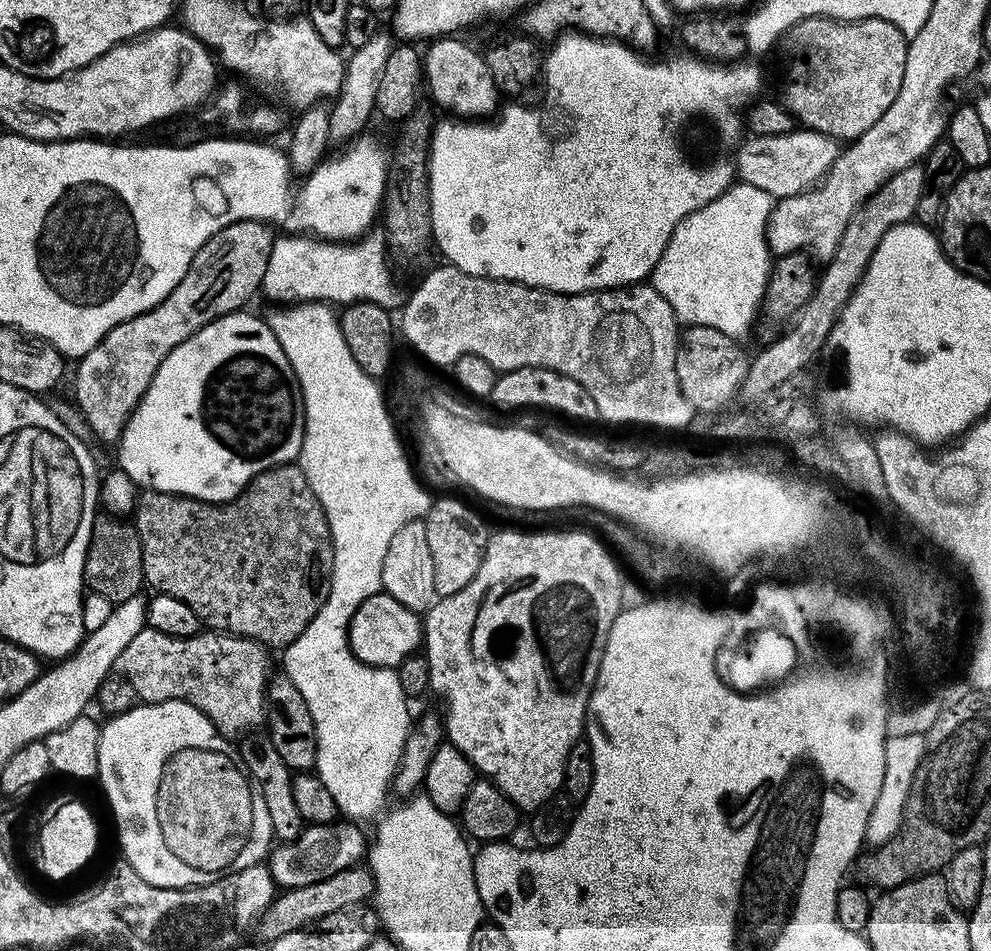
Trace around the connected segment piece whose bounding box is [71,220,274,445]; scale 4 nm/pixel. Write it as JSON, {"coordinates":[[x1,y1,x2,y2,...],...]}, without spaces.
{"coordinates":[[243,220,234,222,218,234,214,234,194,254,186,274,182,274,182,282,170,290,170,294,156,308,146,310,110,330,84,356,79,357,76,368,76,377,72,380,72,392,76,408,84,417,87,431,92,431,104,444,115,445,124,433,126,422,130,414,138,406,142,394,150,386,158,366,186,338,193,336,202,326,206,326,212,320,222,318,231,312,239,312,245,307,244,304,255,292,261,291,264,275,266,274,266,262,270,262,270,250,272,249,273,233,270,234,269,225,258,220]]}

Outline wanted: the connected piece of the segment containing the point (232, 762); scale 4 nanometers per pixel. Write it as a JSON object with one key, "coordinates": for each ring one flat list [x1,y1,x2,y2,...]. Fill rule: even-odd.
{"coordinates":[[167,700,161,704,141,703,138,708,131,708,117,716,105,719,100,729,98,742,98,781,104,787,104,796,112,807,112,816,116,819,116,832,120,835,120,848,124,851,123,859,131,868,138,870,138,875,150,886,163,888,189,888,195,884,209,884,220,876,227,876,230,872,237,872,251,864,261,863,269,855,274,844,270,814,266,814,266,802,262,802,262,794,258,794,240,763,240,753,237,745,229,737,222,735,206,718,206,714,199,712,181,700]]}

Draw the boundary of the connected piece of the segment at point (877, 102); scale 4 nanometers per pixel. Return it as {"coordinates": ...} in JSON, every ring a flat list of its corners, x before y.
{"coordinates":[[815,16,795,24,778,48,784,51,782,103,793,121,839,142,851,142,866,134,898,98,908,40,890,22,878,18,842,21]]}

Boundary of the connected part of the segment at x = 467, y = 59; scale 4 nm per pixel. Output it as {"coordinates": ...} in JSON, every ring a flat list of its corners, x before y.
{"coordinates":[[436,38,425,47,428,49,423,49,422,76,426,84,428,80,428,92,438,107,448,111,445,113,449,117,475,121,491,117,501,103,502,93,494,78,490,78,483,55,466,41,456,39,460,38]]}

